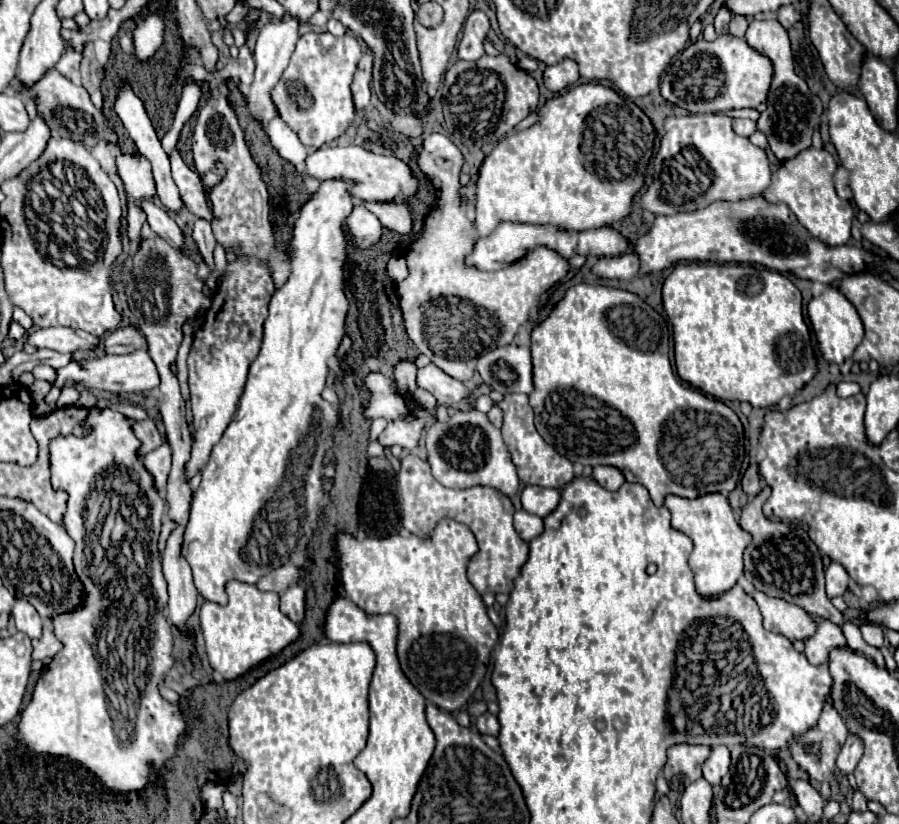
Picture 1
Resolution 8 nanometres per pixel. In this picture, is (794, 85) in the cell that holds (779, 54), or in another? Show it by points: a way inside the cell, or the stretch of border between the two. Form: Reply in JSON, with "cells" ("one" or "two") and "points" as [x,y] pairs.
{"cells":"one","points":[[783,69]]}

